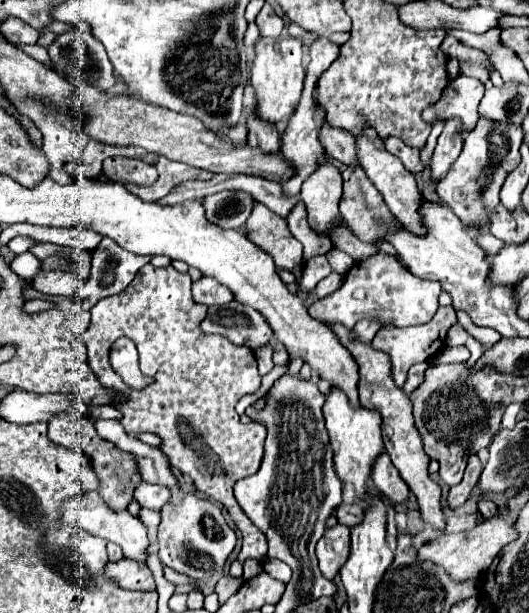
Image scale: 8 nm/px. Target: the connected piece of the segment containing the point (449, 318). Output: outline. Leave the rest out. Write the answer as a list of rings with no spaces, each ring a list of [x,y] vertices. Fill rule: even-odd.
[[[439,307],[439,311],[435,313],[435,317],[429,323],[423,323],[417,327],[405,327],[405,329],[379,329],[371,341],[371,347],[389,355],[393,381],[397,387],[403,387],[409,367],[413,363],[427,361],[435,351],[439,351],[441,345],[445,343],[445,333],[453,323],[457,323],[457,315],[455,315],[453,307]]]

